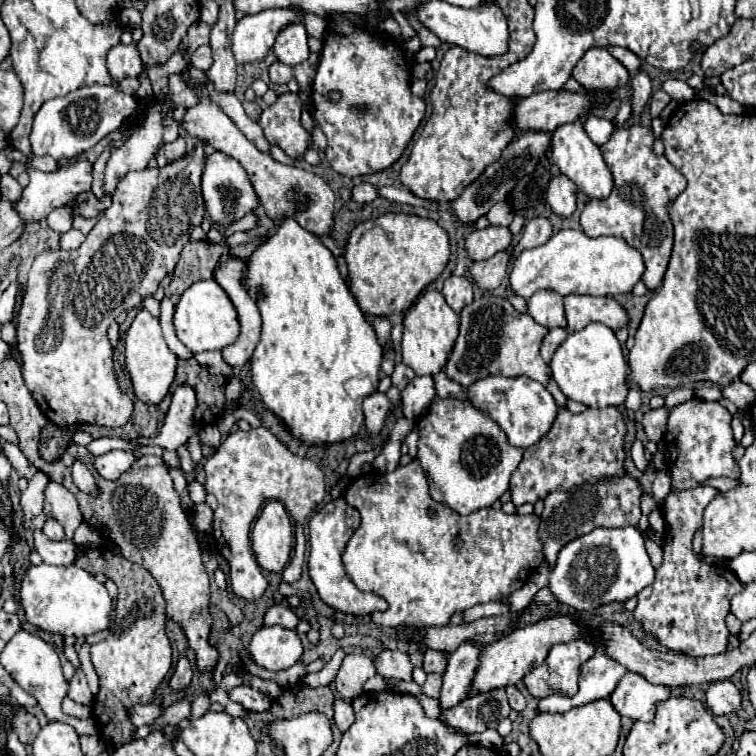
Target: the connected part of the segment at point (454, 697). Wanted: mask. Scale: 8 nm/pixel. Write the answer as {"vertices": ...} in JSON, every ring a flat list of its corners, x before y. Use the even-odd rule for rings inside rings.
{"vertices":[[474,640,462,642,448,658,448,666,444,672,444,684,440,692,440,706,452,708,462,698,468,696,472,688,474,674,478,670,478,658,482,652,482,644]]}

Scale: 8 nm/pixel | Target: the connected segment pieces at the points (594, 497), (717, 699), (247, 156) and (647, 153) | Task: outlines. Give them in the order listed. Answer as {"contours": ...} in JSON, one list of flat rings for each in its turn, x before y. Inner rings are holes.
{"contours":[[[624,476,614,480,602,480,594,486,582,484,568,492,552,492,544,500,544,510,540,516,538,534,544,546,544,560,548,566,554,566,556,554,572,542,572,538,580,538,580,534,588,534,594,528,620,528,620,526,636,526,640,512,640,496,642,488,636,478]],[[728,680,714,682,706,690,706,704,716,716,728,716,730,712,740,710,740,702,742,702,740,690]],[[194,88,194,90,198,94,200,102,194,108,186,110,186,114,182,118,182,124,180,124,184,128,184,132,188,136,210,142,210,146,214,146,216,150,236,158,244,166,244,170,246,170,246,174,248,174,248,178,250,178,250,182,252,182,252,186,254,186,254,190,256,190,256,194,262,202,266,214,276,224,284,216,292,216,308,232,312,232,316,236,328,236,332,232,332,224,334,224,334,192,332,192,332,188,320,176,316,176,312,172,306,172,302,168,296,168,296,166,280,164,270,154,260,152,236,128,236,124,222,112,222,108,218,104,214,104,198,88]],[[646,126,614,128,610,140,600,146,604,162,614,174,614,190,606,200,590,200,580,224,588,236,622,236,630,246,638,248,646,264,642,282,654,292,662,284,672,252,674,230,668,210,686,188,686,178,664,156,652,152,652,142,654,134]]]}

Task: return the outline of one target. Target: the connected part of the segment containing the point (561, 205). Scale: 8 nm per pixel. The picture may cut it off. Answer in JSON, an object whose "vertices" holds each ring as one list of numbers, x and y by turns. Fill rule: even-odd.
{"vertices":[[564,174,554,176,546,188,546,202,554,214,572,216,576,210,576,184]]}

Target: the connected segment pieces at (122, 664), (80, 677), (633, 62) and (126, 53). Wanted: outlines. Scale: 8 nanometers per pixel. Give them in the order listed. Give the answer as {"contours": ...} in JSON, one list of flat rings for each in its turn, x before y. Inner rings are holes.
{"contours":[[[88,548,76,558,76,566,88,570,92,576,104,572,118,586,118,606,116,622,110,628,106,640,90,646,92,664,100,678,99,689,94,706,108,706,116,710,116,749,130,742,132,732,136,730,128,722,127,710,132,704,148,704,154,696,154,690,168,674,172,666,172,648,166,636,166,614,164,598,158,588,158,582,152,574,134,562,128,562,124,556,114,554,108,548]],[[80,668,76,670,74,678,70,680,68,696,70,696,74,702,78,702,78,704,84,704,84,706,92,706,92,702,94,702,94,696,92,696,92,692,90,692,90,688,88,688,86,676,84,676,84,672,82,672]],[[612,46,612,48,608,48,610,50,610,54,616,58,616,60,620,60,626,68,628,68,628,72,630,74,636,74,638,70,640,70,640,66,642,66,642,60,636,56,636,54,632,54,628,48,620,48,620,46]],[[118,44,108,52,108,72,114,82,120,82,124,78,136,78,142,72,142,58,138,54,136,44]]]}

